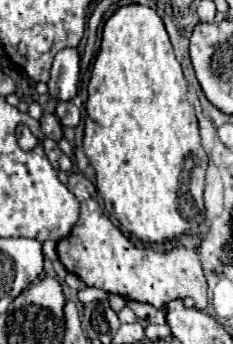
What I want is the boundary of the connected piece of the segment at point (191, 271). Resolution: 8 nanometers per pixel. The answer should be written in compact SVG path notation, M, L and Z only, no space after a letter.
M71 173L67 189L81 203L81 217L73 227L73 235L57 243L59 261L69 273L79 275L89 287L103 289L107 293L119 293L125 299L135 299L163 307L169 297L191 297L197 309L207 307L207 281L203 277L201 263L195 251L185 247L173 247L169 251L155 251L153 247L135 247L129 237L115 227L103 213L97 201L93 183L83 173Z

